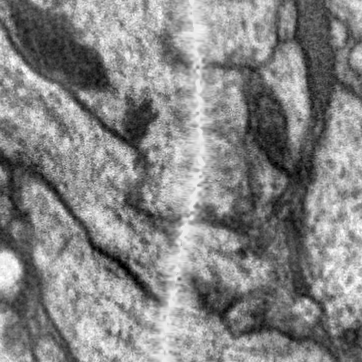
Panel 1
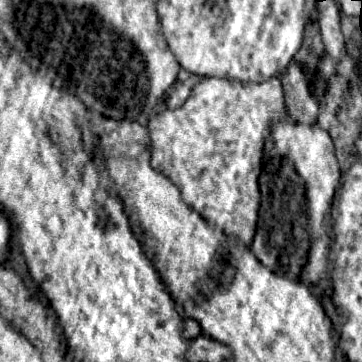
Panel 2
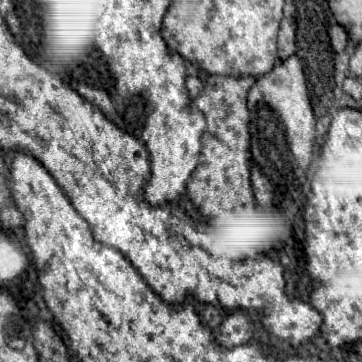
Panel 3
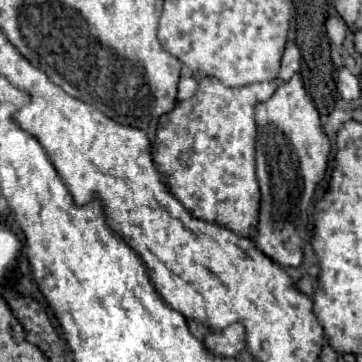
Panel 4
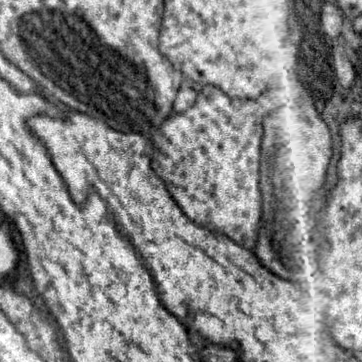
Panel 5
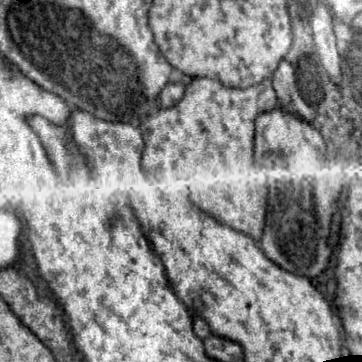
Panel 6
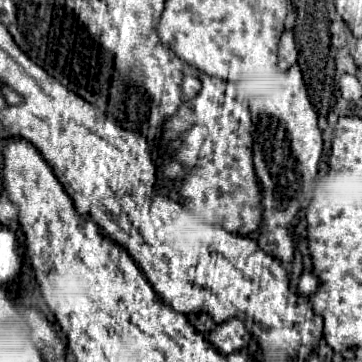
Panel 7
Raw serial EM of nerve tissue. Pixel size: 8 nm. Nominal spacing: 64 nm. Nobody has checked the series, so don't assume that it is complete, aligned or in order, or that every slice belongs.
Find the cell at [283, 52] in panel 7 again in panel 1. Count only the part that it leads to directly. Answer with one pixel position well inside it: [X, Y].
[288, 16]

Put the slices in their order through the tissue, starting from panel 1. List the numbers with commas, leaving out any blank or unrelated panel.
1, 3, 7, 4, 5, 6, 2

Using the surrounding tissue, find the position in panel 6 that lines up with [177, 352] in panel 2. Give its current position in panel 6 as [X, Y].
[186, 351]

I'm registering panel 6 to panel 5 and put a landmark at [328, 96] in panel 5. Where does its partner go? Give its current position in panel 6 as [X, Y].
[321, 106]

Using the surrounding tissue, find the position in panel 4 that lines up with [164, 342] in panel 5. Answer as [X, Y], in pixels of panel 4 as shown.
[162, 333]

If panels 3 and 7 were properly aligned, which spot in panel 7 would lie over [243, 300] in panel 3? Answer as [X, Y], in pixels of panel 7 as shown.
[243, 300]

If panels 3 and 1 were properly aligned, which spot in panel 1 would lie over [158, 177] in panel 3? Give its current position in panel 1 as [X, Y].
[158, 184]

